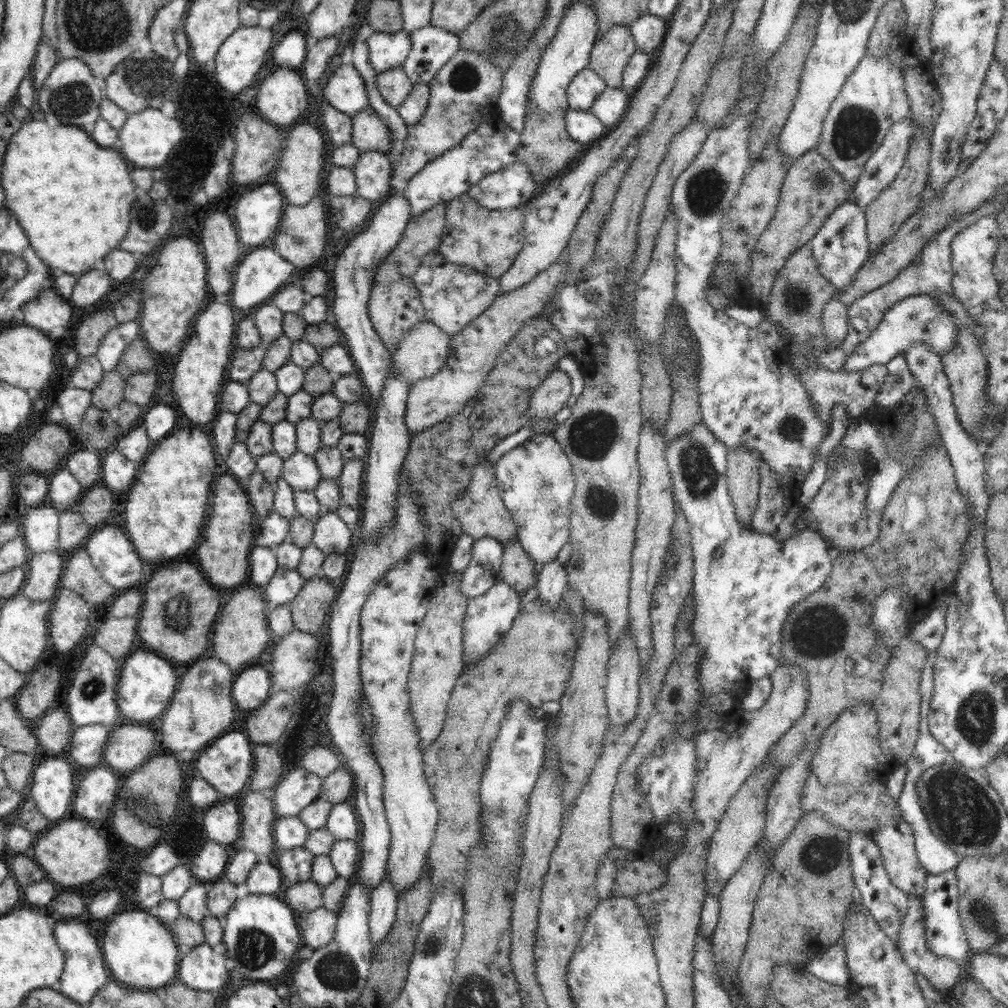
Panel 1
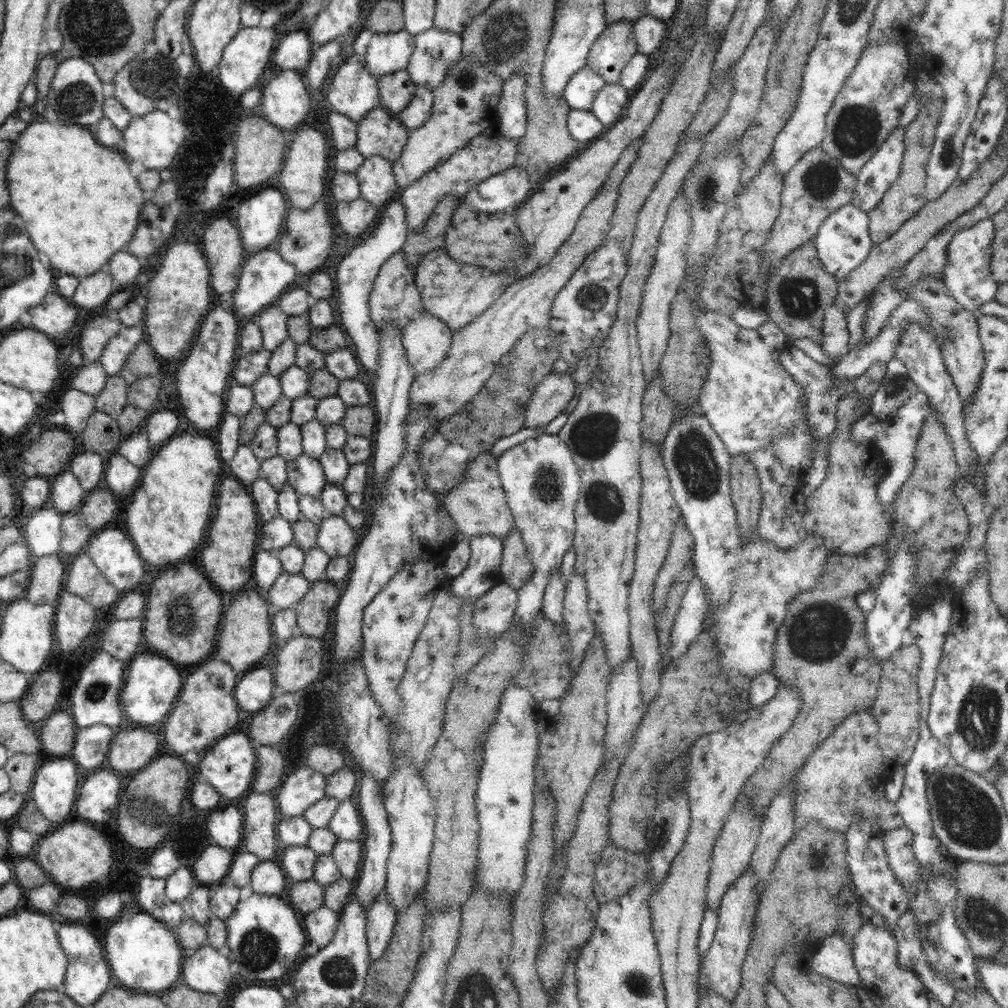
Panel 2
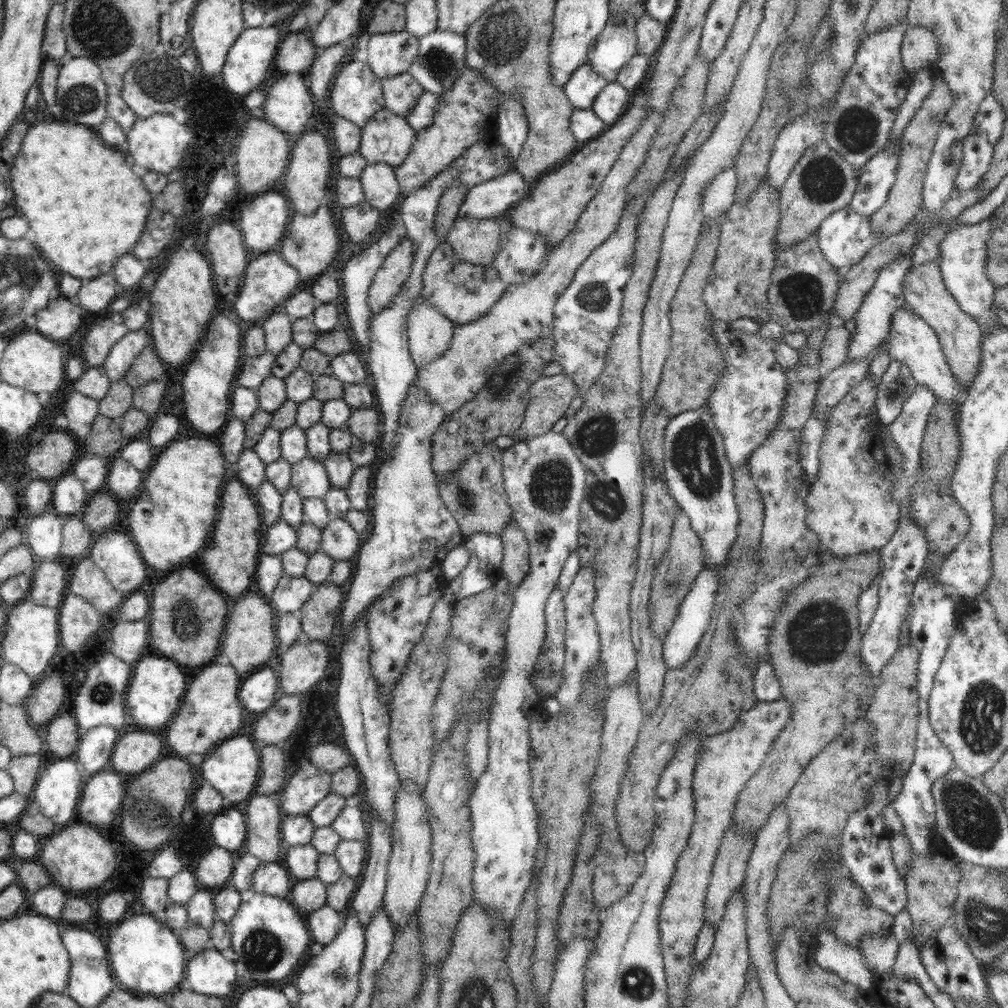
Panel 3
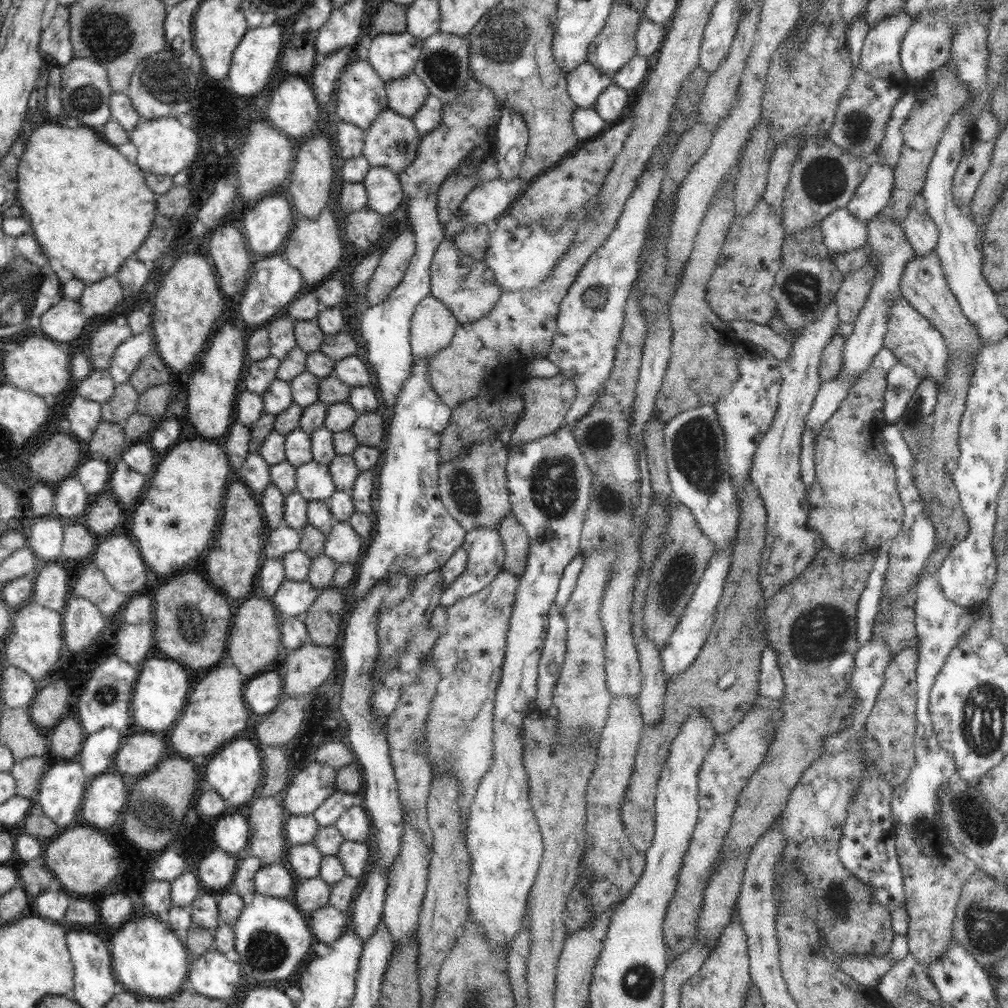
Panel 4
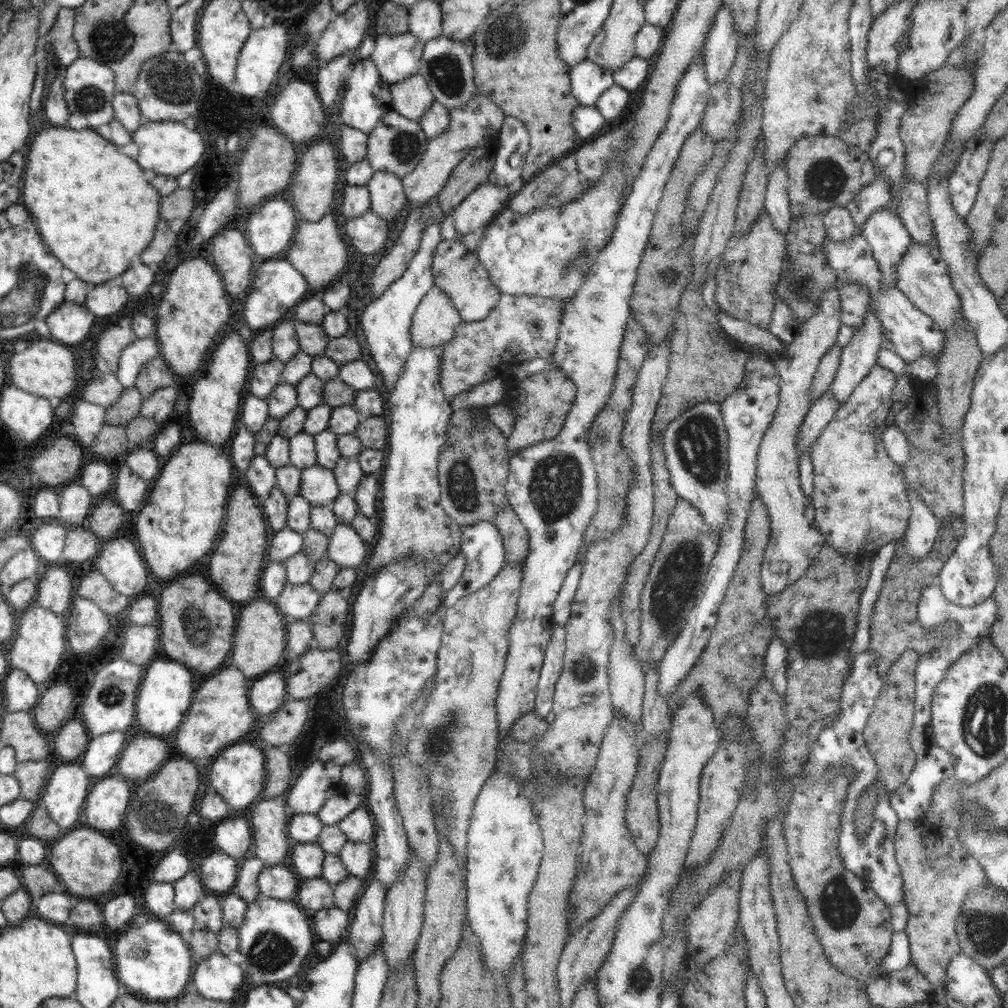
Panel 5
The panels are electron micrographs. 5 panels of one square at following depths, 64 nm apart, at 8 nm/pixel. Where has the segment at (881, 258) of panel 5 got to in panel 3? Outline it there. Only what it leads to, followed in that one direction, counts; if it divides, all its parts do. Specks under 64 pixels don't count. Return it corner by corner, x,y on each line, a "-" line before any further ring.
904,253
904,255
896,257
894,261
890,261
890,264
886,265
886,267
880,269
876,282
874,282
872,289
868,292
858,312
855,314
856,329
854,329
854,333
851,333
847,358
860,360
860,358
870,356
882,344
882,340
888,336
894,312
906,304
902,284
910,268
912,256
913,253

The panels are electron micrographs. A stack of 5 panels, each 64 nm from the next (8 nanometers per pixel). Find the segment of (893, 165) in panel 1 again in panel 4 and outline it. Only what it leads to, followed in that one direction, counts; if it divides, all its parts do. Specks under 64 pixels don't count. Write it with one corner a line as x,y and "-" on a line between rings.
879,157
870,159
866,178
856,188
845,207
860,222
871,221
888,204
894,190
894,182
894,169
881,162

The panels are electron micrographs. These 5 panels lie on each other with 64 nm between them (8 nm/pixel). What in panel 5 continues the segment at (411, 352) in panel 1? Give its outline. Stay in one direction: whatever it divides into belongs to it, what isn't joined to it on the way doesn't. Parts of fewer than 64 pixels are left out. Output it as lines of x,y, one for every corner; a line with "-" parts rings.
433,287
422,297
411,322
411,341
416,347
445,346
462,322
448,293

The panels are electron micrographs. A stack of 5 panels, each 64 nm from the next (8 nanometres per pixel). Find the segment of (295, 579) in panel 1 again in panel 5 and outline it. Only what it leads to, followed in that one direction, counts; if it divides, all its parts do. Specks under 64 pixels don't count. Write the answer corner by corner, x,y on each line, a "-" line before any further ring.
286,582
282,594
273,603
285,617
307,621
308,616
318,608
320,598
321,595
310,583
294,586

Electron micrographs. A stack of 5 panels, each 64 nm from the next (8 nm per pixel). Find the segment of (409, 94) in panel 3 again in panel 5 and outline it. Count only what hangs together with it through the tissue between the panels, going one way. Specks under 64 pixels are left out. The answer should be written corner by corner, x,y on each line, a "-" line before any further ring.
418,73
403,82
392,83
390,95
392,95
391,105
394,111
400,116
417,121
426,114
426,110
434,104
435,100
426,78

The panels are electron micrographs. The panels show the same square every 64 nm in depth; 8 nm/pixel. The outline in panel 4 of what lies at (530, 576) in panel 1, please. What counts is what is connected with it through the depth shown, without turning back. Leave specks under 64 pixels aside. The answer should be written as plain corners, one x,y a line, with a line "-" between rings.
512,512
501,518
497,532
500,533
505,549
502,569
514,572
518,577
521,577
524,569
526,569
529,554
528,533

